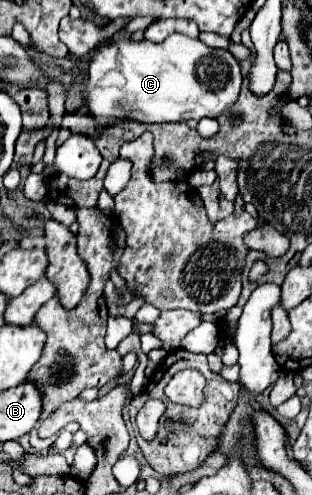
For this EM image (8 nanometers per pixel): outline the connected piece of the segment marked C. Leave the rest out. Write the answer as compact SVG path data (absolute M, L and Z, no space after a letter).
M181 33L169 35L163 43L117 37L101 45L91 57L85 103L99 129L123 121L179 123L219 117L237 101L239 89L239 63L227 49L207 47Z

